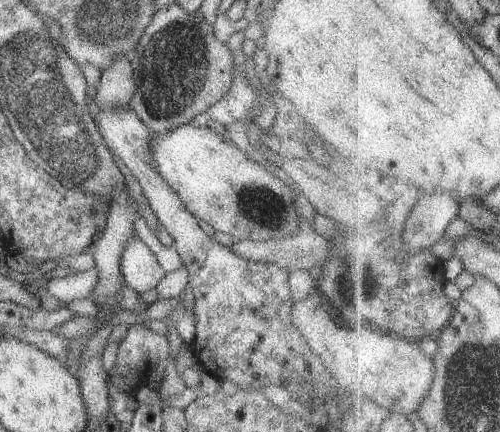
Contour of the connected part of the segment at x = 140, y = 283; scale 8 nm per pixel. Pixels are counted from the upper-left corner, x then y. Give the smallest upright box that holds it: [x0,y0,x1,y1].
[121,234,165,295]

